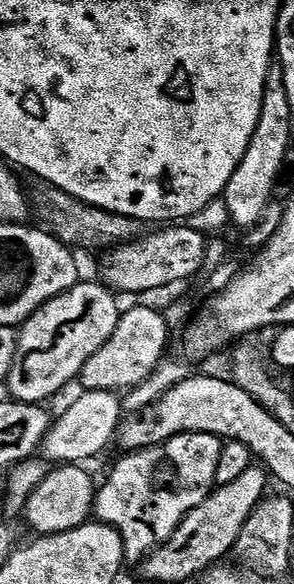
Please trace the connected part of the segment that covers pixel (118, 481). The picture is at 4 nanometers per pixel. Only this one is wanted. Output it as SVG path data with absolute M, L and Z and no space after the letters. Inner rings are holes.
M183 432L174 435L173 438L167 438L159 441L157 444L147 444L142 447L141 450L136 450L127 453L127 458L122 458L114 466L114 471L106 478L106 483L99 485L96 490L96 518L97 521L105 522L107 526L114 527L117 530L119 536L122 538L122 548L124 551L124 558L127 563L135 562L135 564L141 563L143 559L154 553L159 547L165 546L169 542L170 537L178 531L178 525L180 525L184 519L192 511L201 504L210 491L215 489L216 481L214 477L218 474L218 465L222 462L222 446L224 446L223 439L219 438L217 434L191 434L189 432Z

